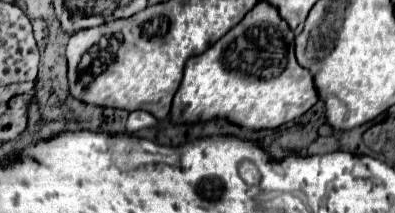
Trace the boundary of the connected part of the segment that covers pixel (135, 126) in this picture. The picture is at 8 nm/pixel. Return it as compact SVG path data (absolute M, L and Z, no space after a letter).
M135 111L135 113L131 113L129 119L127 119L127 129L129 129L129 133L135 133L135 131L139 131L139 129L151 129L151 127L155 127L155 125L157 125L157 119L151 117L151 115L145 113L145 111Z

